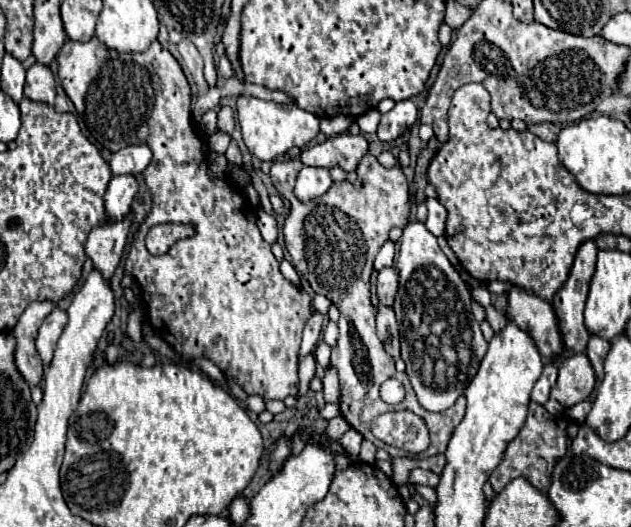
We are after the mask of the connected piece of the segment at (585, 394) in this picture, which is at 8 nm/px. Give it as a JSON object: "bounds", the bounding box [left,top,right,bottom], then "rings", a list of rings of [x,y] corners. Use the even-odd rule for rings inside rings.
{"bounds":[551,354,595,408],"rings":[[[575,354],[567,358],[559,366],[559,378],[555,388],[551,390],[551,398],[555,398],[565,408],[571,408],[589,398],[595,386],[595,372],[585,354]]]}

